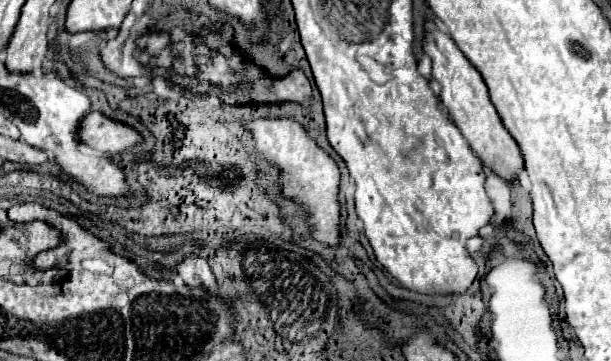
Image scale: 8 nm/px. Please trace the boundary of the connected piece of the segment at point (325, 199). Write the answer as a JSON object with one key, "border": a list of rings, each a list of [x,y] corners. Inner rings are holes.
{"border":[[[264,118],[250,122],[250,132],[256,142],[256,154],[266,156],[268,164],[280,166],[280,184],[282,192],[292,200],[304,204],[310,210],[310,224],[312,224],[312,238],[324,242],[328,246],[338,244],[338,222],[340,222],[340,208],[338,208],[338,184],[340,184],[340,170],[336,162],[306,134],[306,130],[294,120],[274,120]]]}

